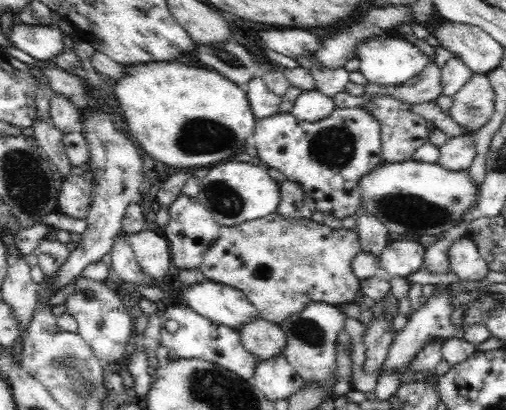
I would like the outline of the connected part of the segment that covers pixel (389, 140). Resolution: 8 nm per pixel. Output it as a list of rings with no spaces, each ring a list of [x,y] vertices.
[[[372,97],[364,108],[380,122],[383,163],[411,160],[414,150],[425,143],[425,121],[410,108],[391,97]]]

